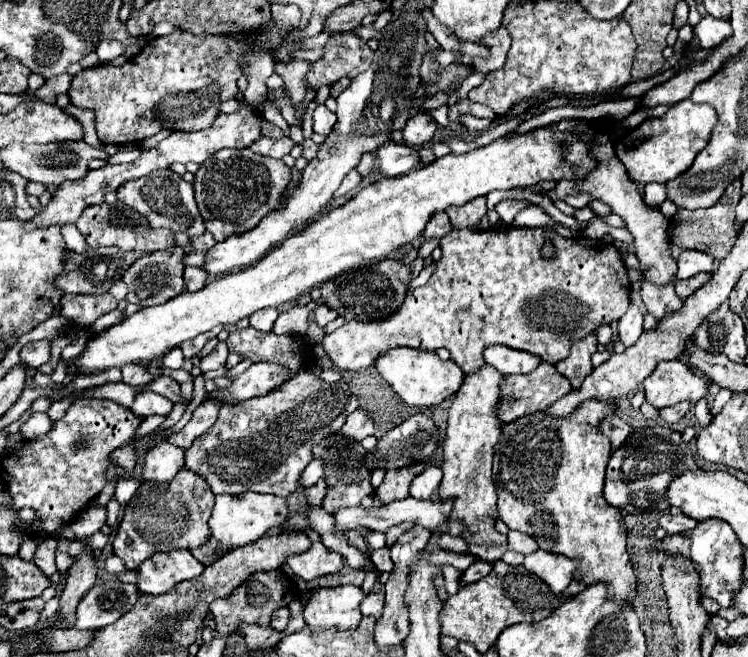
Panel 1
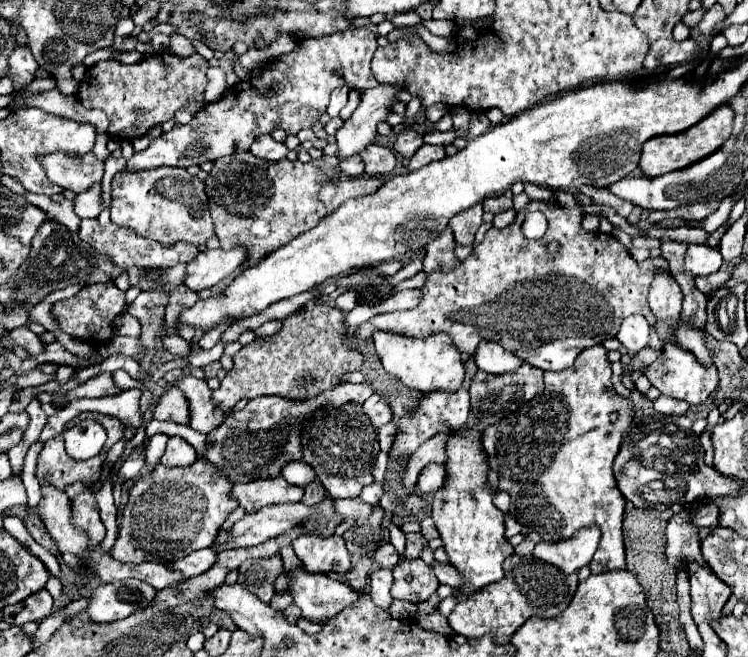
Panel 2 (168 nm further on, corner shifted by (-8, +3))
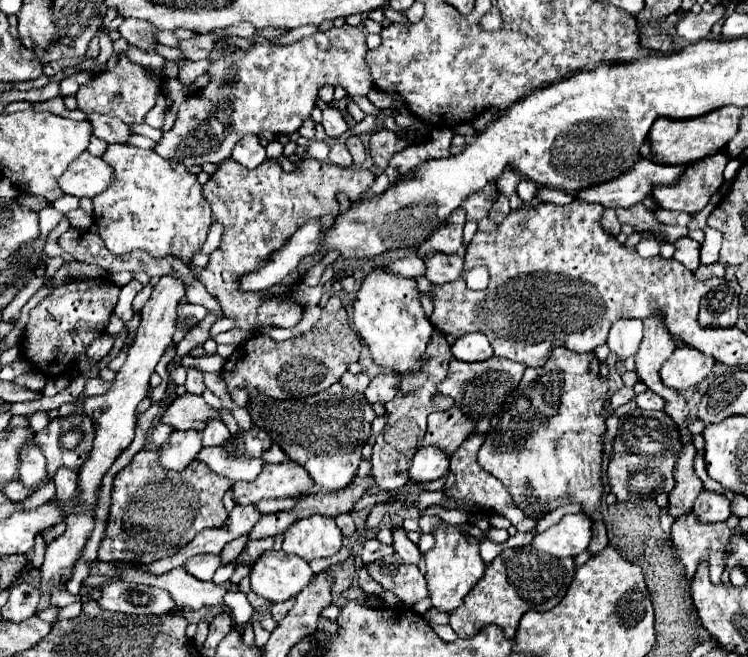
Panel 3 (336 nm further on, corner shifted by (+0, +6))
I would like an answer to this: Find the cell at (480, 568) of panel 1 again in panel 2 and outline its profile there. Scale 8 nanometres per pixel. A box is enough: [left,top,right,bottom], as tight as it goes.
[434,563,464,591]

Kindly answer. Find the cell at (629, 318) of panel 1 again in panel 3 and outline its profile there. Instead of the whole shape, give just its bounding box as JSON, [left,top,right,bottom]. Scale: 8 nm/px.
[608,320,642,360]

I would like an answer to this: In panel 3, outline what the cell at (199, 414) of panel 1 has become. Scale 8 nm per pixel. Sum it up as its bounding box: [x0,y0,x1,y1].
[222,296,360,400]

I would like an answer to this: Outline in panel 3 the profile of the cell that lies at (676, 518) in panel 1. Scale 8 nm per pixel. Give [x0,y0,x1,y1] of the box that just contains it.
[694,490,732,522]

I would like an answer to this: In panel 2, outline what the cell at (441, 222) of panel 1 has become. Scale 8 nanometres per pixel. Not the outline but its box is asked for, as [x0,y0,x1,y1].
[424,229,458,273]

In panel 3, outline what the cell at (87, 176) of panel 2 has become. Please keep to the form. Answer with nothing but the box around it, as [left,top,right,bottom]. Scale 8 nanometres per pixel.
[60,152,112,198]

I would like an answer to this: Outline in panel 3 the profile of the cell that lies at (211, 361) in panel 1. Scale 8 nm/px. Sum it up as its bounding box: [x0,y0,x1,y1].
[186,368,204,394]

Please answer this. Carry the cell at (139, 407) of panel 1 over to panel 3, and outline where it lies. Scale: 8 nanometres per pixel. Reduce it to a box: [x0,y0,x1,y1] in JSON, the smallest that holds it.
[162,394,220,430]

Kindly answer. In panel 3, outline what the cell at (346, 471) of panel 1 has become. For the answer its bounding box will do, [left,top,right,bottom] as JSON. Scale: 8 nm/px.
[248,382,376,492]

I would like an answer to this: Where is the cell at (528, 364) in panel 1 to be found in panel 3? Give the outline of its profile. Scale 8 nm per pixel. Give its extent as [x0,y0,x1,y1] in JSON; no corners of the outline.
[450,332,494,362]

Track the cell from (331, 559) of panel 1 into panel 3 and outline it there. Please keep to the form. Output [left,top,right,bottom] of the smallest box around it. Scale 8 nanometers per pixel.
[284,514,342,560]

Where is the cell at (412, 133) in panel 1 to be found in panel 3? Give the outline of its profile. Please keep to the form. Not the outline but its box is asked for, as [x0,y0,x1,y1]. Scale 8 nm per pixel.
[368,130,408,170]

